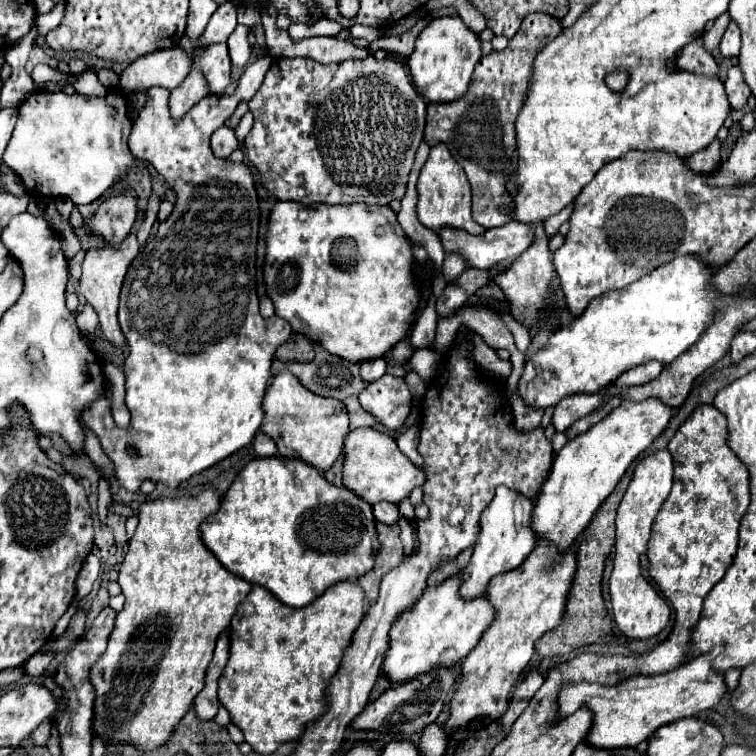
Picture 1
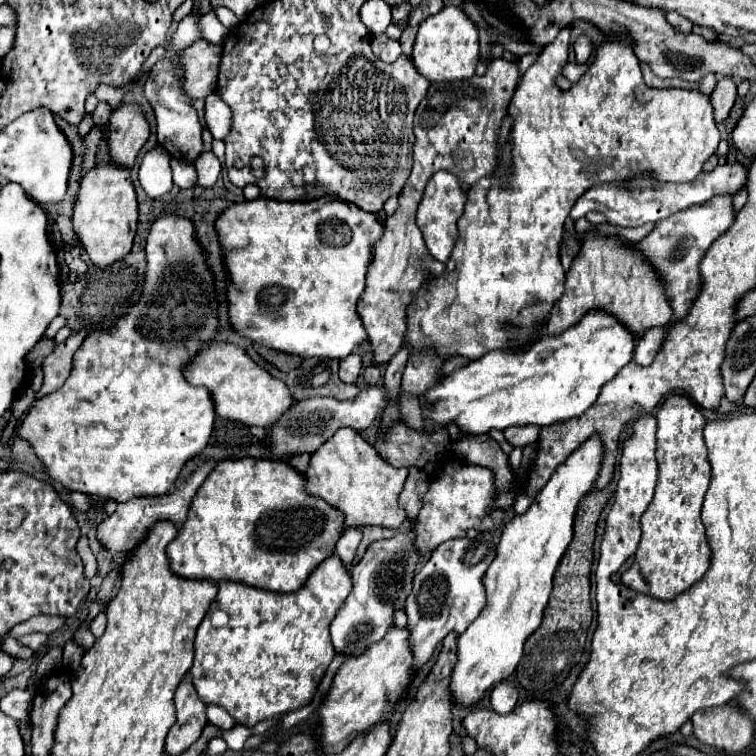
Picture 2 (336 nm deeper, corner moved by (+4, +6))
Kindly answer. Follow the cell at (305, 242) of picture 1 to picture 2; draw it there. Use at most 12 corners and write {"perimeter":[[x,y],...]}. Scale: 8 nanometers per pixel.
{"perimeter":[[338,197],[228,207],[230,321],[344,359],[382,221]]}

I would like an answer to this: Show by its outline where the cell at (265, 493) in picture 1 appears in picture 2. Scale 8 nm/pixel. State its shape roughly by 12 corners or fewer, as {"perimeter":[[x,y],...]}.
{"perimeter":[[280,459],[220,461],[166,549],[186,579],[302,589],[344,515]]}

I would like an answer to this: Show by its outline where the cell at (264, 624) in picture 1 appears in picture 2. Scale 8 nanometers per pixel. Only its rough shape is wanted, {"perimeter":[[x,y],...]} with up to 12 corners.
{"perimeter":[[334,553],[296,593],[236,581],[198,627],[206,705],[254,727],[310,705],[352,591]]}

